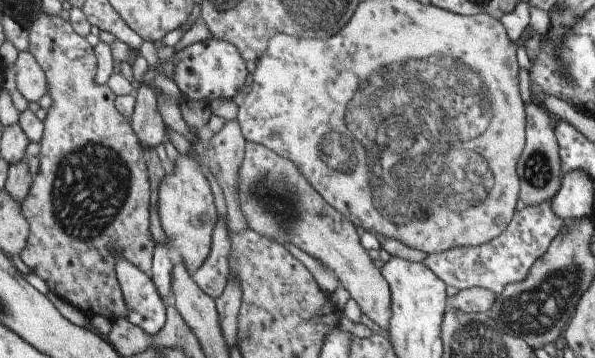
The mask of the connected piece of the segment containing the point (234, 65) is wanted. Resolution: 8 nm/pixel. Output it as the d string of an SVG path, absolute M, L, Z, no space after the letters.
M209 37L200 42L179 48L172 57L172 74L170 78L178 87L184 98L198 102L209 103L213 99L231 99L233 95L242 92L247 84L249 73L245 70L245 61L234 45L228 41Z

